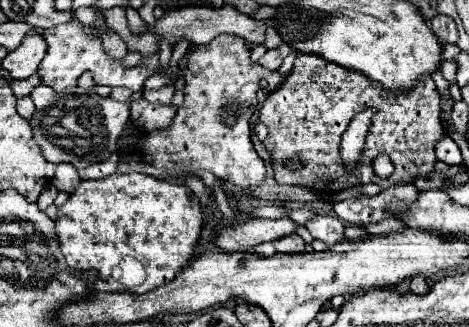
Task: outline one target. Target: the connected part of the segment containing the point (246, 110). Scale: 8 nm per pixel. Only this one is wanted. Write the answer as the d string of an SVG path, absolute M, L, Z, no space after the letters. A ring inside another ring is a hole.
M218 35L208 45L200 45L200 47L192 45L188 49L188 61L186 61L186 69L182 75L186 81L184 103L182 107L178 107L170 127L144 133L138 145L142 161L158 169L184 169L184 171L206 169L206 171L212 171L216 177L230 181L238 187L262 185L266 177L266 169L264 169L264 161L258 157L254 143L250 139L252 135L250 119L258 105L256 93L260 89L260 79L266 75L268 75L266 67L262 67L260 63L252 63L250 47L242 41L242 37Z

